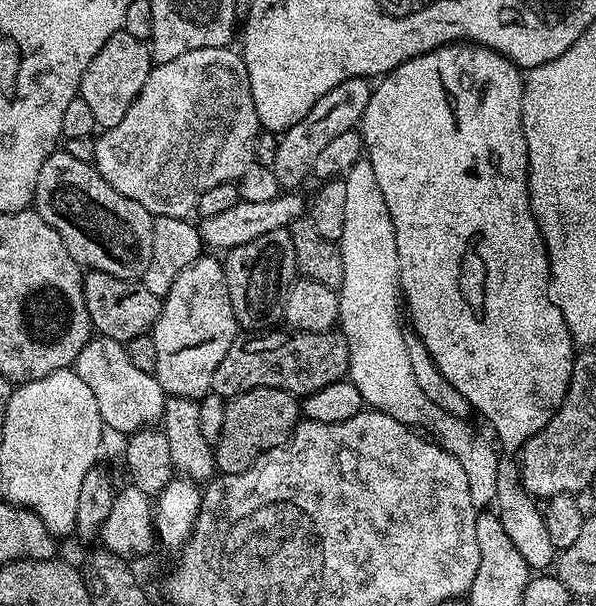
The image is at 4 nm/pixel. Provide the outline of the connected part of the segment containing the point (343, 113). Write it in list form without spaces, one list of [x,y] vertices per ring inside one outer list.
[[[367,79],[344,80],[340,84],[336,84],[336,88],[332,88],[332,92],[320,96],[320,100],[316,100],[316,108],[312,108],[312,112],[308,112],[308,116],[304,116],[304,120],[300,120],[300,124],[284,131],[278,140],[276,160],[272,167],[279,187],[298,188],[306,177],[309,179],[313,175],[316,156],[324,149],[324,144],[328,144],[328,140],[333,140],[336,136],[340,136],[340,132],[348,132],[361,123],[364,108],[368,108],[371,89],[371,83]]]

